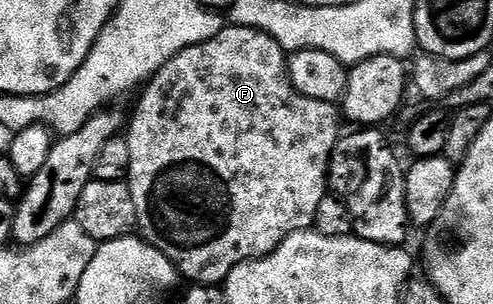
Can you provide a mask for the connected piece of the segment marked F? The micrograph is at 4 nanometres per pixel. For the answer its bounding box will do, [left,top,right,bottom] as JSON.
[126,27,342,286]

